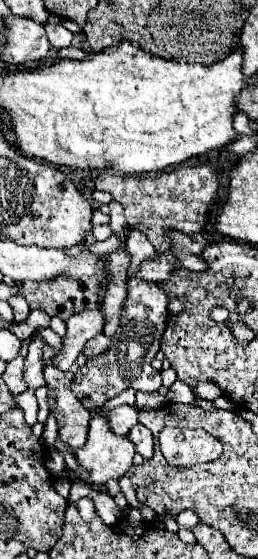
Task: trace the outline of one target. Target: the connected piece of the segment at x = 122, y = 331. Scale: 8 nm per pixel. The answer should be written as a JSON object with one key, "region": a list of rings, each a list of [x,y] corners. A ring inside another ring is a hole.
{"region":[[[137,278],[127,280],[127,298],[123,302],[121,324],[111,348],[107,350],[107,356],[101,354],[87,360],[87,364],[77,370],[71,384],[75,396],[87,410],[101,408],[107,400],[115,398],[121,390],[129,386],[147,393],[158,391],[162,386],[160,371],[153,370],[153,366],[145,358],[157,352],[157,344],[161,340],[161,334],[165,332],[167,300],[167,292],[159,284],[151,284]]]}

